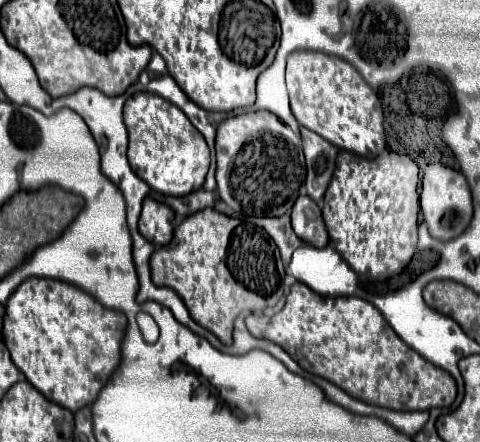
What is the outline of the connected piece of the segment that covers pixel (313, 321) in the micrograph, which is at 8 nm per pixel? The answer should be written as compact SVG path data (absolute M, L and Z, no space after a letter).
M294 282L286 306L260 324L256 316L248 316L248 328L256 338L272 340L290 352L306 372L330 380L362 402L390 410L430 410L450 406L456 398L454 378L404 344L384 316L362 298L326 298Z

